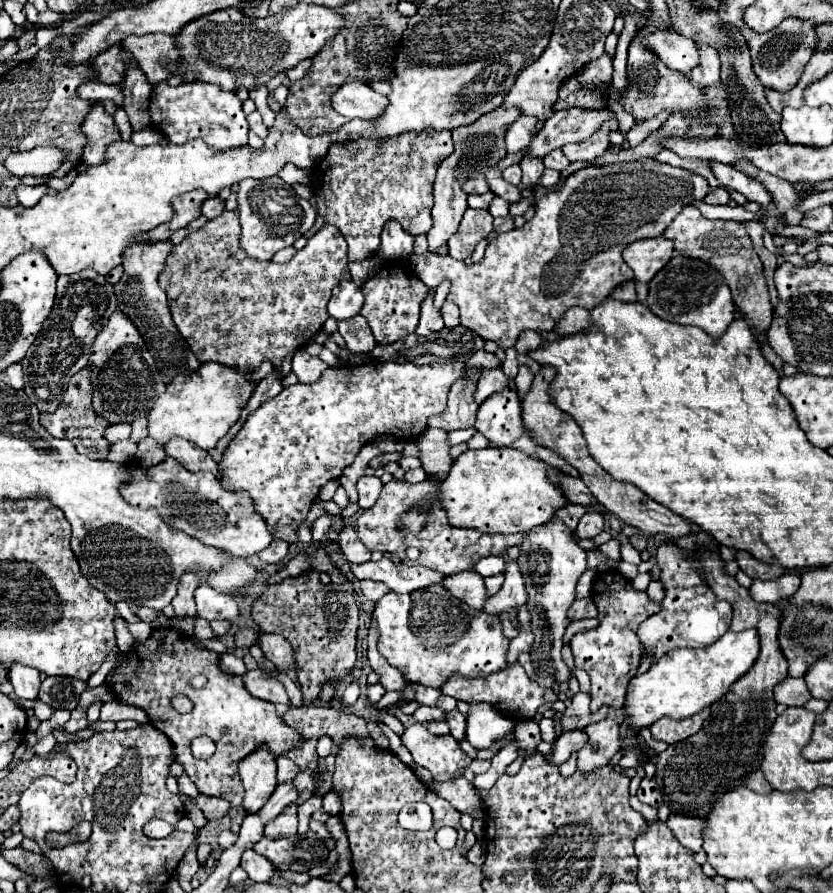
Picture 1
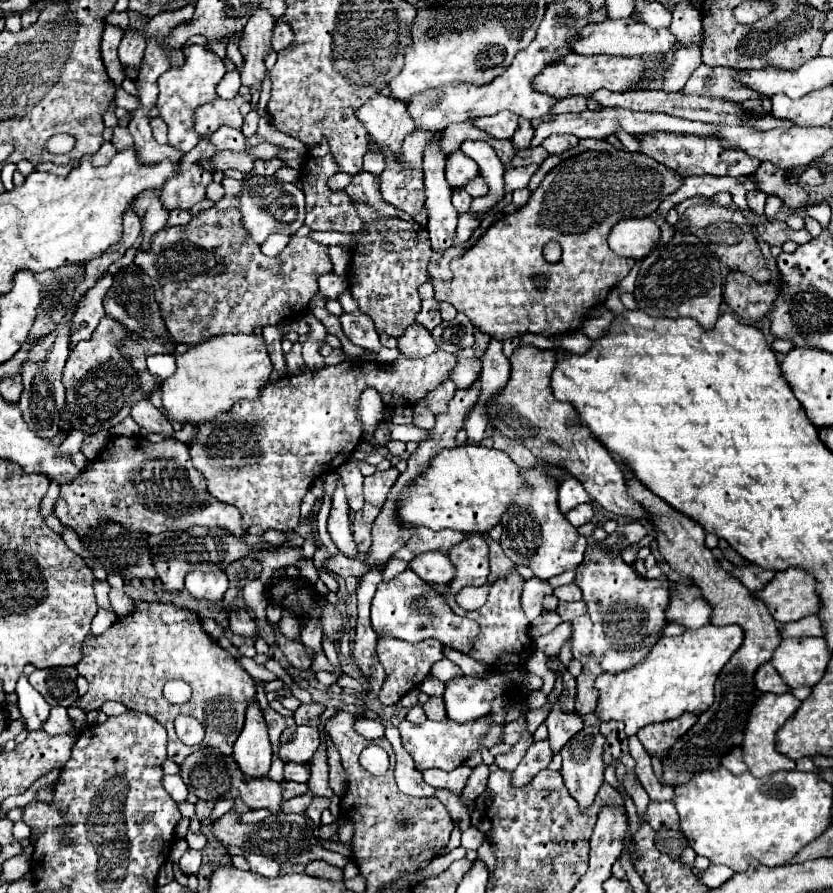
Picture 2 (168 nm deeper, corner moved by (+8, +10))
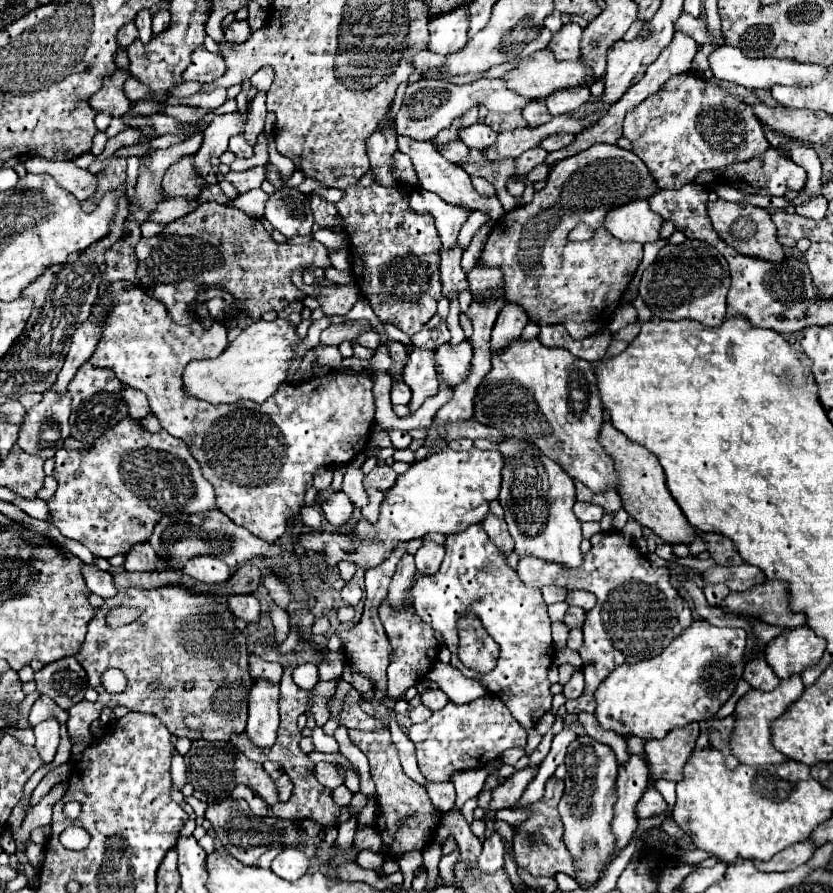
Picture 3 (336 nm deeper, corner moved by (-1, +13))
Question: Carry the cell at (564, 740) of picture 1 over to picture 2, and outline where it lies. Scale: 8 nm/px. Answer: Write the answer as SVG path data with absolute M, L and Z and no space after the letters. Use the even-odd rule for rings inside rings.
M541 740L541 742L533 742L527 750L527 754L523 756L523 760L519 762L519 766L515 768L513 772L513 778L511 778L511 784L517 786L517 788L523 788L525 784L529 784L529 780L545 770L551 762L553 754L551 754L551 748L549 748L549 742L547 740Z

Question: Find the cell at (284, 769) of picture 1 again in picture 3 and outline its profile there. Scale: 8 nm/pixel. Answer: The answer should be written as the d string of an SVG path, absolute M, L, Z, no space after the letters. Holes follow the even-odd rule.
M314 727L312 729L312 743L314 743L314 749L316 751L322 751L322 753L336 753L338 751L338 743L334 737L328 737L322 727Z

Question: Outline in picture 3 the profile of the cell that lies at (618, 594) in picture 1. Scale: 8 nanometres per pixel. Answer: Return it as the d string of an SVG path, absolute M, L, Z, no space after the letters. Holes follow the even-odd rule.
M608 533L598 545L592 545L592 549L584 555L584 565L578 567L578 569L562 569L562 565L538 561L536 557L526 557L526 559L520 559L516 571L518 571L518 577L528 587L534 587L534 589L542 589L546 585L559 585L568 591L586 589L586 591L590 591L598 597L596 606L586 612L586 618L582 625L584 645L578 649L580 657L584 659L582 673L586 677L586 687L584 687L584 693L576 701L566 701L566 711L568 713L578 713L580 709L588 711L588 713L594 713L594 709L596 709L594 691L618 665L638 663L638 661L652 659L652 657L660 655L670 645L670 641L676 639L692 623L688 603L670 585L668 567L652 567L650 561L646 557L642 557L640 551L634 545L626 543L620 533Z

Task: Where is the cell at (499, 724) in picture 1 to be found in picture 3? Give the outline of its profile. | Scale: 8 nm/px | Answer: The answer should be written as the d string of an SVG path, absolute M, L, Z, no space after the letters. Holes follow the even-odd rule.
M442 661L434 663L434 669L428 673L428 679L434 681L448 695L448 699L456 705L464 705L468 701L488 695L488 689L480 681L462 675L458 669Z

